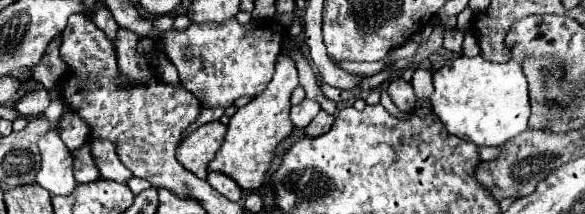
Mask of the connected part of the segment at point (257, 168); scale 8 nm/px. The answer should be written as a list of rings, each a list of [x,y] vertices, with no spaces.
[[[281,54],[275,64],[275,76],[267,84],[265,92],[255,96],[247,106],[239,108],[231,116],[225,140],[223,140],[221,148],[217,150],[215,158],[209,162],[209,170],[227,174],[243,190],[259,188],[265,182],[265,172],[267,172],[269,162],[273,158],[275,146],[285,136],[289,136],[289,132],[293,130],[293,122],[289,120],[289,108],[291,108],[289,98],[291,98],[291,92],[295,90],[297,84],[299,84],[299,78],[297,78],[295,62],[289,56]]]

